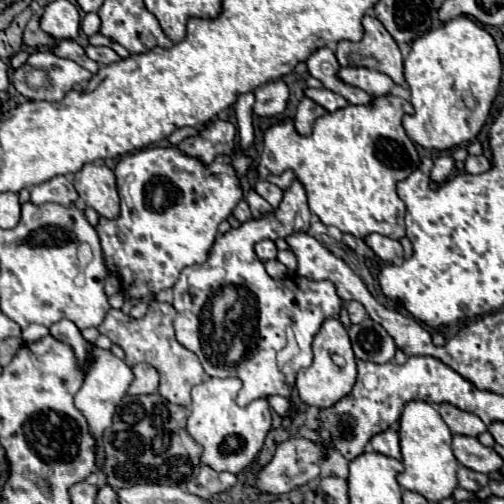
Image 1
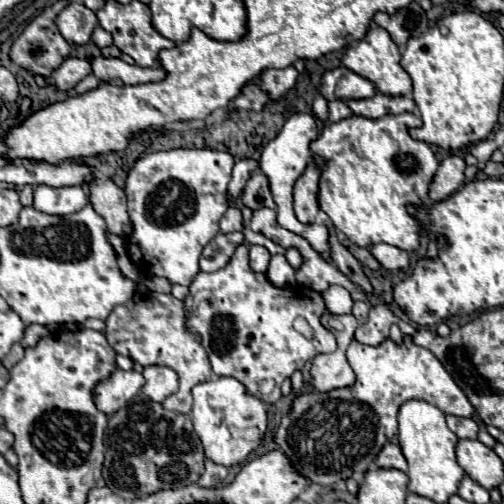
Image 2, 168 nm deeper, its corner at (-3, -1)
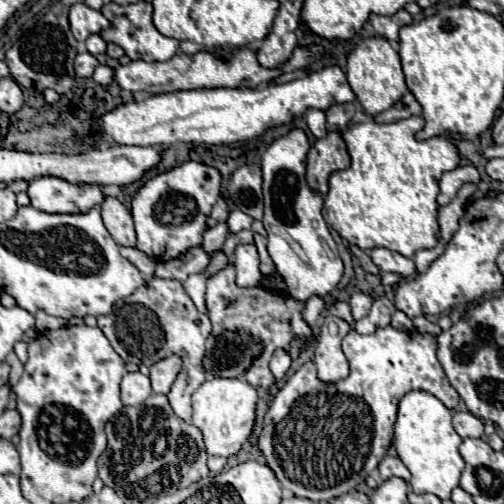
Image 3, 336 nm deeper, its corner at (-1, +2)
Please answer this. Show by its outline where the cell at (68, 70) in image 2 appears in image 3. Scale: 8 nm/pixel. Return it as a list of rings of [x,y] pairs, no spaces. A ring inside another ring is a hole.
[[[79,52],[75,58],[75,74],[77,78],[89,78],[97,66],[97,58],[89,52]]]

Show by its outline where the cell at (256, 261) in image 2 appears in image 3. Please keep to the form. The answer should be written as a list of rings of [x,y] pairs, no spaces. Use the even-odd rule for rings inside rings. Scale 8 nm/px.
[[[253,244],[235,248],[233,266],[235,266],[235,272],[237,272],[237,286],[253,288],[253,286],[259,284],[259,280],[261,280],[259,254],[257,254],[257,248]]]

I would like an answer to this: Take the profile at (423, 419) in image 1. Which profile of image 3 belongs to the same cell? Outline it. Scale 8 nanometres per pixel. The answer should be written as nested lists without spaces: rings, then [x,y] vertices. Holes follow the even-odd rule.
[[[423,390],[407,392],[399,402],[399,414],[395,422],[395,450],[401,462],[411,472],[411,488],[417,494],[431,492],[441,500],[447,500],[453,488],[459,486],[463,472],[463,458],[459,454],[461,436],[451,426],[451,410],[433,394]]]

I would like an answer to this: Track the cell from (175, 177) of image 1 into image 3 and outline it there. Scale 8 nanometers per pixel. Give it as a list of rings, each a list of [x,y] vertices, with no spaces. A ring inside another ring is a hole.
[[[185,162],[169,172],[157,174],[133,196],[133,222],[137,248],[147,256],[171,260],[201,244],[207,216],[221,194],[221,174],[199,162]]]

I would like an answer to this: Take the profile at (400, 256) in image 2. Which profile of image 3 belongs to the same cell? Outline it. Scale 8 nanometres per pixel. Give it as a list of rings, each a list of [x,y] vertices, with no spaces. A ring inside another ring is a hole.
[[[375,248],[375,250],[371,250],[369,256],[371,256],[371,260],[379,266],[381,272],[401,274],[403,278],[409,278],[409,276],[415,274],[415,272],[413,272],[413,268],[415,268],[413,260],[401,256],[399,252],[391,252],[391,250],[387,250],[387,248]]]

